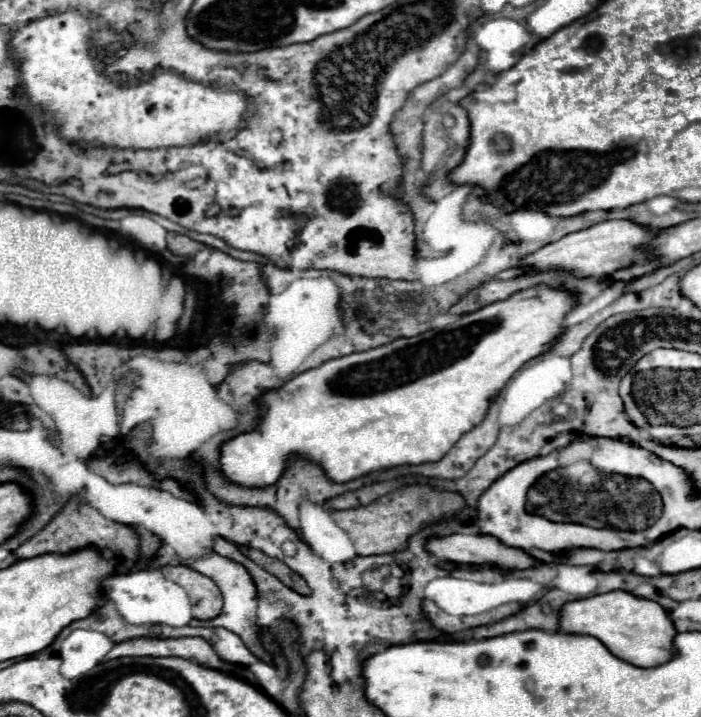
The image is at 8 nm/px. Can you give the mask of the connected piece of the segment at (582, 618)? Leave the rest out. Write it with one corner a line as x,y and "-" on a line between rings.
614,590
574,602
566,602
558,614
558,626
564,634
586,634
598,638
614,656
642,668
658,666
672,658
672,638
676,636
670,614
656,602
638,598
630,592

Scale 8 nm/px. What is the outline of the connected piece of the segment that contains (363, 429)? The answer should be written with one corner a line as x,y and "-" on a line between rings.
536,286
536,288
516,292
516,294
512,294
510,298
506,298
502,302
494,302
490,306
484,306
478,312
460,316
456,322
448,324
442,330
428,330
428,332
418,334
414,338
396,338
394,342
388,342
384,346
370,348
370,350
364,350
364,352
354,352
354,354
342,356
342,358
334,358
334,360
324,362
318,368
306,370
306,372
294,376
292,380
288,380
282,388
266,390
264,394
258,396
256,402
264,408
264,414
258,418
256,426
250,432
238,434
238,436
226,440
220,446
220,468
218,470
234,484
240,484
240,486
246,486
246,488
250,488
250,486
262,488
262,486
274,486
274,482
278,482
278,478
282,478
282,474
288,470
288,466
292,462
292,456
296,456
304,462
322,466
322,470
326,470
326,478
330,478
330,482
336,482
336,484
346,484
346,482
362,478
370,472
378,472
378,470
386,470
386,468
394,468
394,466
406,466
406,464
418,466
422,462
438,462
454,446
454,442
458,442
458,438
462,434
466,434
468,430
472,430
474,426
478,426
482,422
482,418
486,416
486,410
490,406
490,400
502,390
502,386
512,378
512,374
522,364
526,364
530,358
536,358
538,354
544,354
550,348
552,340
558,338
564,332
562,322
572,312
574,306
576,306
576,296
574,294
568,294
564,290
554,290
554,288
548,288
548,286

